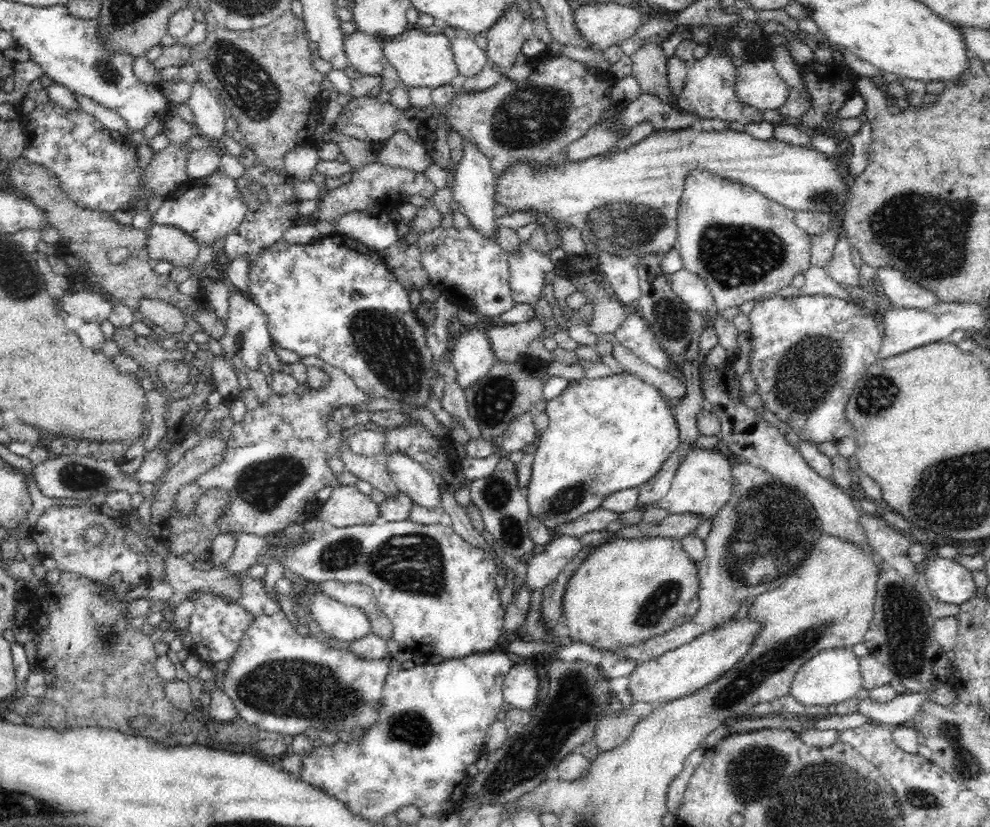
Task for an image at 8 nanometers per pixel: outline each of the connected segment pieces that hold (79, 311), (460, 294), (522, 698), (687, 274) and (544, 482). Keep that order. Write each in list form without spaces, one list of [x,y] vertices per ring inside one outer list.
[[[68,289],[62,296],[62,308],[72,316],[79,316],[84,323],[97,323],[101,325],[109,320],[112,302],[107,301],[96,293],[88,293],[85,290],[76,291]]]
[[[434,227],[420,232],[416,246],[431,284],[459,309],[494,318],[508,312],[515,305],[509,283],[507,253],[496,240],[481,234],[476,227]]]
[[[528,664],[512,665],[503,682],[503,697],[511,707],[533,710],[538,694],[538,676]]]
[[[682,268],[670,275],[670,281],[674,294],[694,312],[705,315],[714,312],[712,293],[697,274]]]
[[[628,372],[606,378],[575,379],[562,394],[547,402],[545,412],[549,416],[549,425],[538,437],[531,467],[532,477],[526,493],[529,514],[552,532],[556,532],[558,526],[600,508],[608,494],[636,489],[648,482],[659,472],[680,442],[676,422],[664,402],[664,395],[656,387]]]

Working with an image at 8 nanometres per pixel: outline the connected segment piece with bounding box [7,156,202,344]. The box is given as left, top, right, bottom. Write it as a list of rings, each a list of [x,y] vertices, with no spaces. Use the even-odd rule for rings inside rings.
[[[24,156],[8,162],[7,168],[12,184],[20,192],[26,194],[27,198],[36,204],[40,210],[43,210],[47,214],[49,224],[58,229],[61,237],[54,253],[66,262],[72,270],[72,276],[89,281],[93,286],[108,291],[108,294],[113,296],[115,301],[120,301],[132,310],[138,308],[138,302],[142,298],[162,299],[179,308],[186,319],[183,341],[185,344],[192,340],[195,333],[202,332],[202,327],[192,317],[198,308],[198,302],[192,296],[182,294],[178,284],[171,281],[168,274],[154,276],[153,266],[146,253],[146,229],[122,225],[114,220],[113,214],[110,212],[81,207],[66,196],[58,180],[54,178],[54,173],[44,167],[30,164],[30,161],[26,160]],[[122,247],[127,248],[130,255],[118,264],[108,262],[108,252],[112,248]]]

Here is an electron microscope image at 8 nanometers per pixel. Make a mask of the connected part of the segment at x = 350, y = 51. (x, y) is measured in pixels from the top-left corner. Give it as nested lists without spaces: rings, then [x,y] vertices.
[[[358,30],[343,38],[345,53],[349,66],[358,72],[377,75],[388,69],[381,41]]]

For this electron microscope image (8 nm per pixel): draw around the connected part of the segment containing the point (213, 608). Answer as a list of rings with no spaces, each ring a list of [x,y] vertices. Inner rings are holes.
[[[214,593],[202,594],[194,598],[196,610],[191,615],[188,631],[192,635],[192,654],[202,662],[216,663],[220,660],[232,661],[233,654],[240,648],[240,639],[253,624],[254,616],[237,602],[229,602]]]

